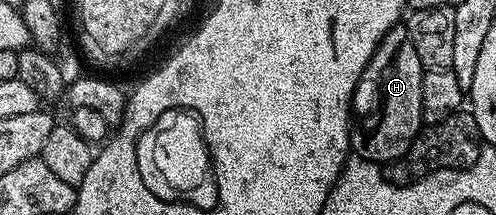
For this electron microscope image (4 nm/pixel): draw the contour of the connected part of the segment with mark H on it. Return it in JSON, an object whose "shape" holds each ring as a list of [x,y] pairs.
{"shape":[[[405,26],[392,28],[379,42],[371,62],[363,70],[363,74],[357,83],[357,89],[353,95],[352,111],[361,119],[361,141],[356,141],[356,155],[364,160],[370,160],[373,164],[388,166],[395,160],[402,160],[411,150],[415,138],[420,134],[423,121],[423,78],[426,69],[421,67],[419,54],[415,54],[415,46],[409,37],[409,29]]]}

